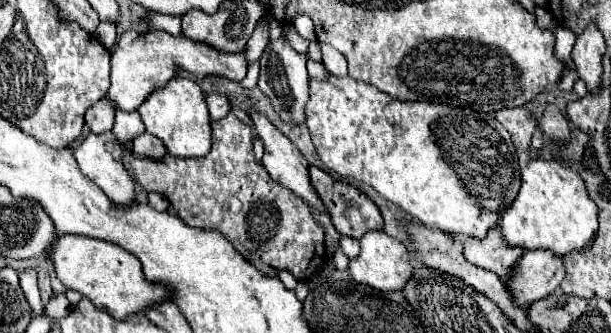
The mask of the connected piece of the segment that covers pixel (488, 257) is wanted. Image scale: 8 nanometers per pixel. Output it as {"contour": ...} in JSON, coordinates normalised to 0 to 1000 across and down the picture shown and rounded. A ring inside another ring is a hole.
{"contour":[[[805,682],[792,718],[766,718],[759,730],[759,766],[769,790],[792,802],[825,838],[854,766],[854,748],[831,742],[818,712],[815,688]]]}

